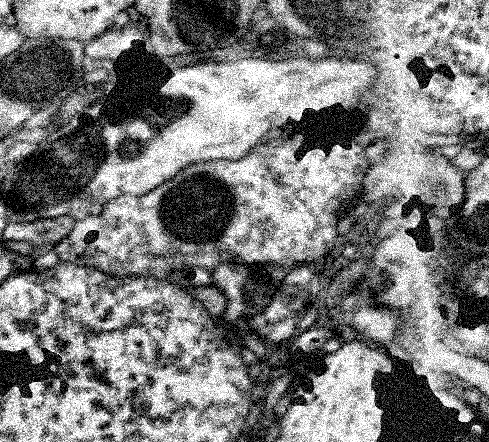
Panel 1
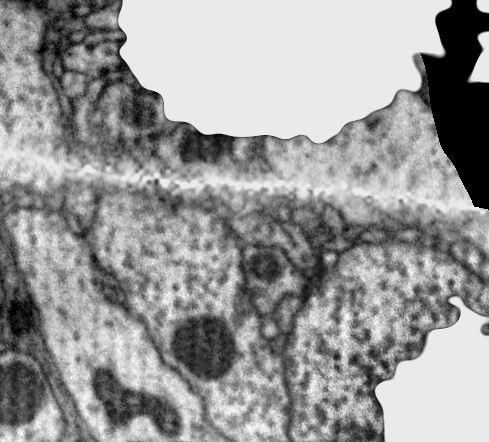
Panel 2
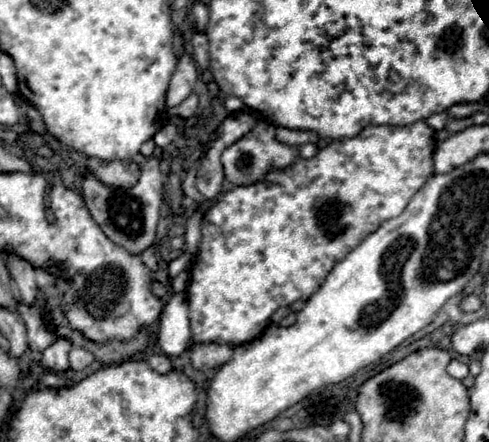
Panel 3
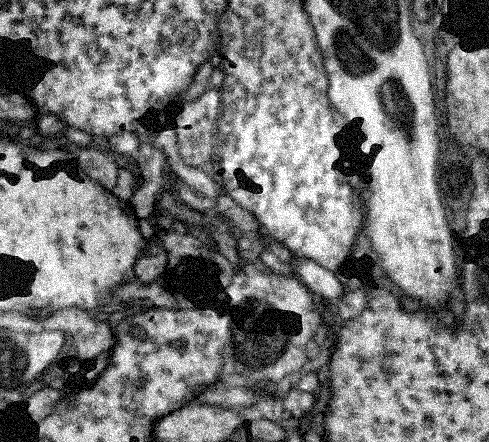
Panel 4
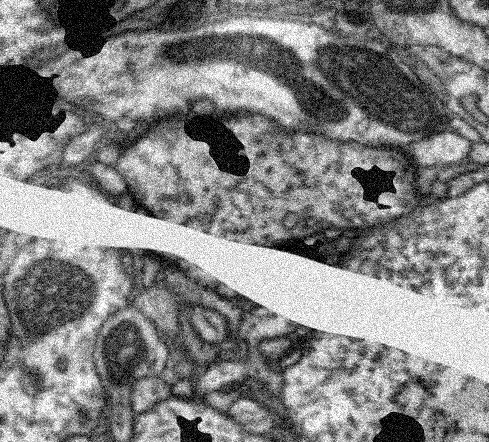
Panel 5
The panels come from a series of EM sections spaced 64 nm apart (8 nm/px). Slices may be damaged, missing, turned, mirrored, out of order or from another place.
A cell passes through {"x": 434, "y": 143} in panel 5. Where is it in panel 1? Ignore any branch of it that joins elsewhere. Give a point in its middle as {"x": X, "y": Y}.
{"x": 49, "y": 231}

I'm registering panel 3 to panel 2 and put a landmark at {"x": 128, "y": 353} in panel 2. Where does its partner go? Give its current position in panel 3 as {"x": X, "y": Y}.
{"x": 346, "y": 294}

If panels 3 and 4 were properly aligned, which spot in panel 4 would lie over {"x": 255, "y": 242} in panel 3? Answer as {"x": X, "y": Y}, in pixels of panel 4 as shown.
{"x": 277, "y": 169}

